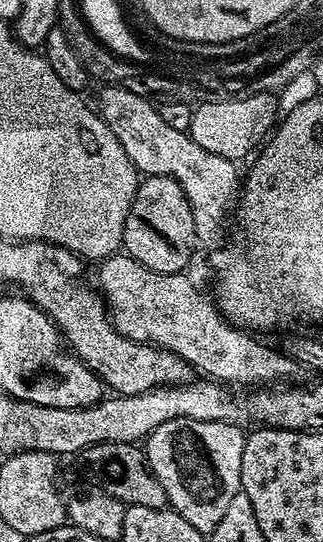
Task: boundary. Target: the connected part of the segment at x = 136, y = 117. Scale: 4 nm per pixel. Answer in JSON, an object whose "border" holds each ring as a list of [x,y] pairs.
{"border":[[[121,84],[102,85],[99,88],[98,105],[96,112],[116,139],[120,139],[120,147],[124,147],[124,155],[128,155],[130,162],[139,174],[147,177],[156,175],[168,175],[184,187],[184,195],[188,195],[188,203],[192,206],[192,219],[196,223],[198,241],[214,241],[222,233],[222,228],[226,225],[226,212],[231,212],[236,198],[240,193],[240,173],[239,166],[233,161],[224,159],[224,155],[212,155],[212,151],[204,151],[200,143],[196,143],[187,131],[175,131],[171,125],[164,123],[164,115],[160,115],[158,105],[148,97],[134,95],[131,91],[123,88]]]}

